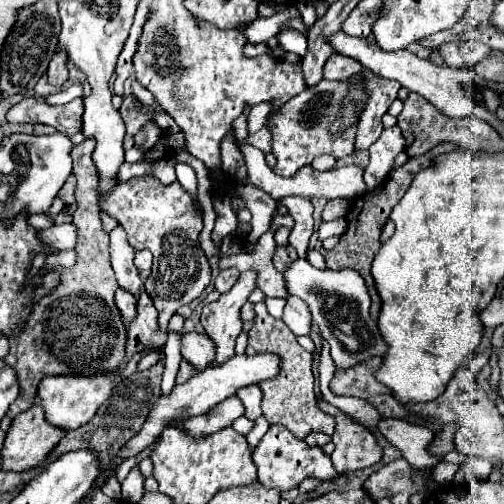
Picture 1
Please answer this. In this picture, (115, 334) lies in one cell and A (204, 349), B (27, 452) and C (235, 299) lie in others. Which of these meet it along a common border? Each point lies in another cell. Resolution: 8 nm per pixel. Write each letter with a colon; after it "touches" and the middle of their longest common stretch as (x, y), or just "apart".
A: apart
B: touches (19, 414)
C: apart

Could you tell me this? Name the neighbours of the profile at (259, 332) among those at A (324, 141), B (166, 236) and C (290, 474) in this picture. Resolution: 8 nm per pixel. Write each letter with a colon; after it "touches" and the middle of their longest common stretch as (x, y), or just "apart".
A: apart
B: apart
C: touches (289, 430)

